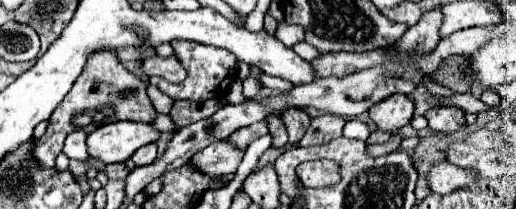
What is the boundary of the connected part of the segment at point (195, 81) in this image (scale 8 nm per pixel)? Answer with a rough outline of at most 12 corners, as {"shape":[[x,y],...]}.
{"shape":[[171,41],[183,83],[151,77],[175,99],[223,99],[237,59],[221,47]]}

